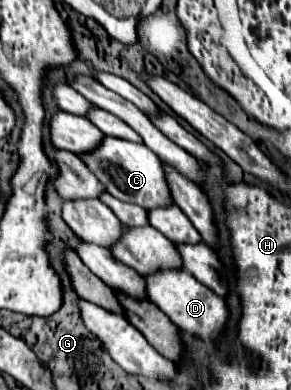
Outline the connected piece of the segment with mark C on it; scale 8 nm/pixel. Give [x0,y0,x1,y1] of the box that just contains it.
[78,136,172,210]

